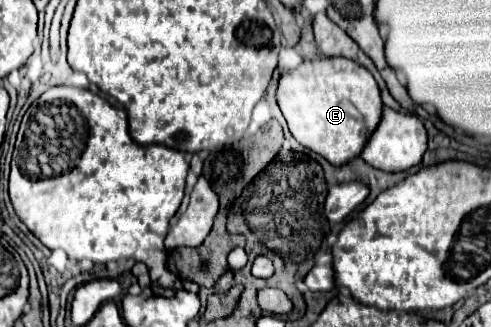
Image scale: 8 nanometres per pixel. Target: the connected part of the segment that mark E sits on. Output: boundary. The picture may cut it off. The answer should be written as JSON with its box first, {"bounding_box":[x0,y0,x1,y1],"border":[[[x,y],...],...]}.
{"bounding_box":[276,57,382,165],"border":[[[346,57],[304,59],[294,69],[282,69],[276,97],[294,139],[332,165],[344,165],[358,157],[368,133],[380,121],[382,99],[376,79],[366,67]]]}

